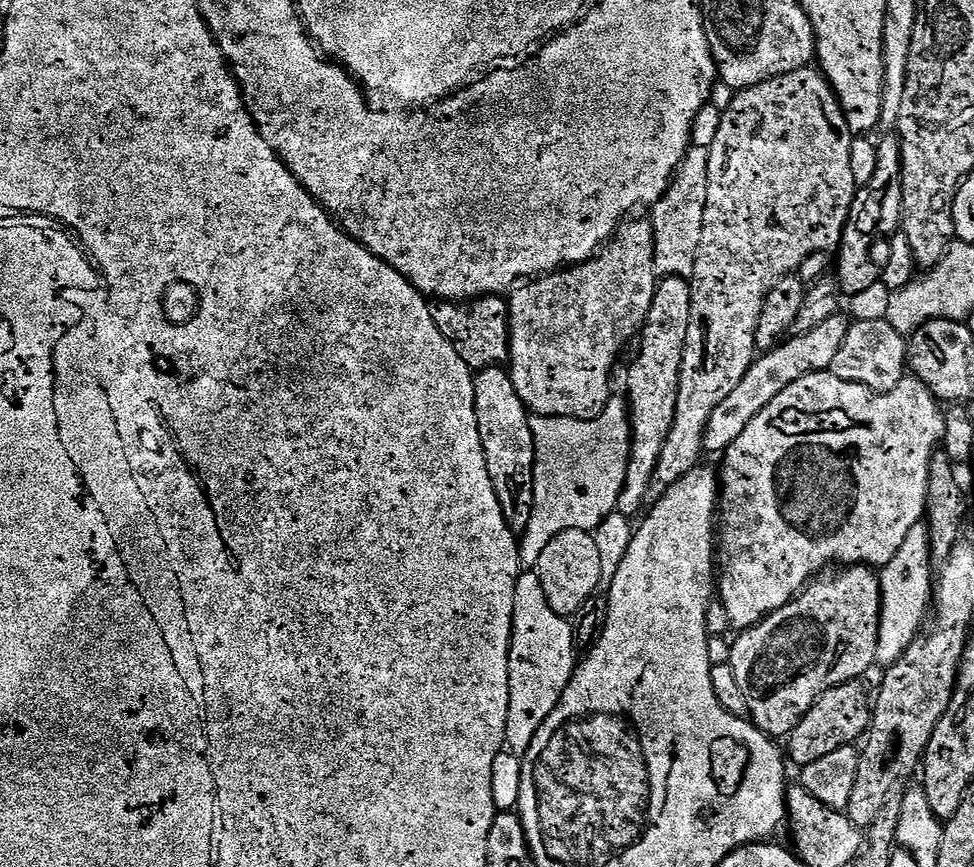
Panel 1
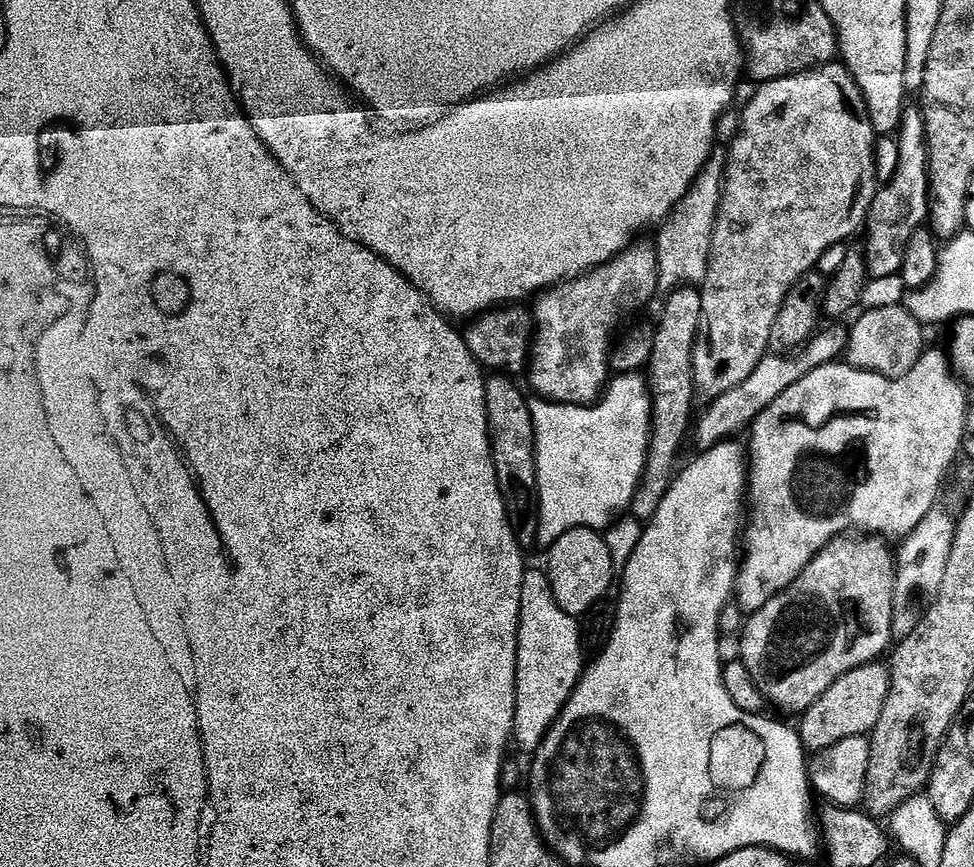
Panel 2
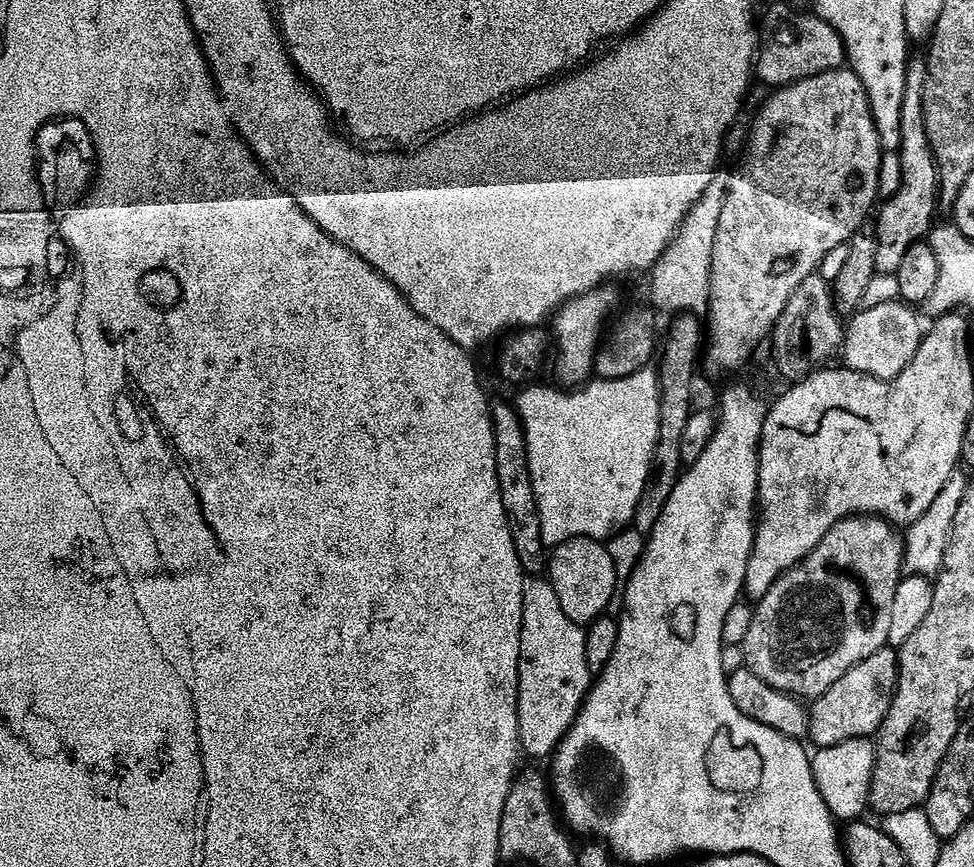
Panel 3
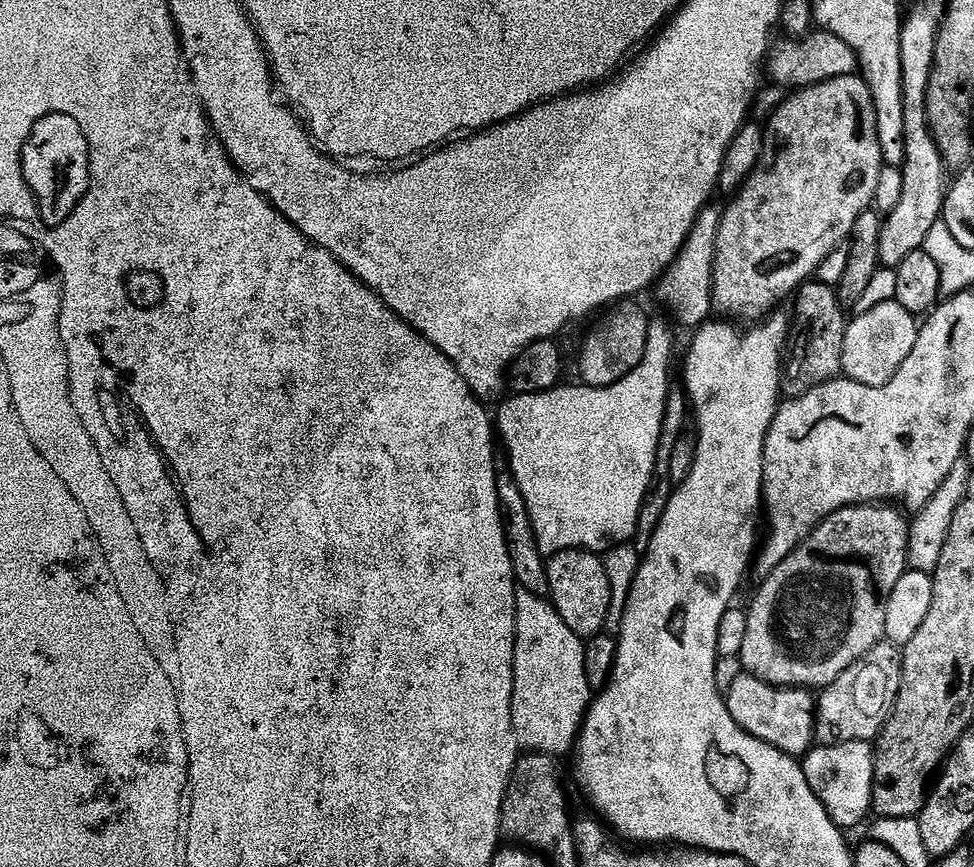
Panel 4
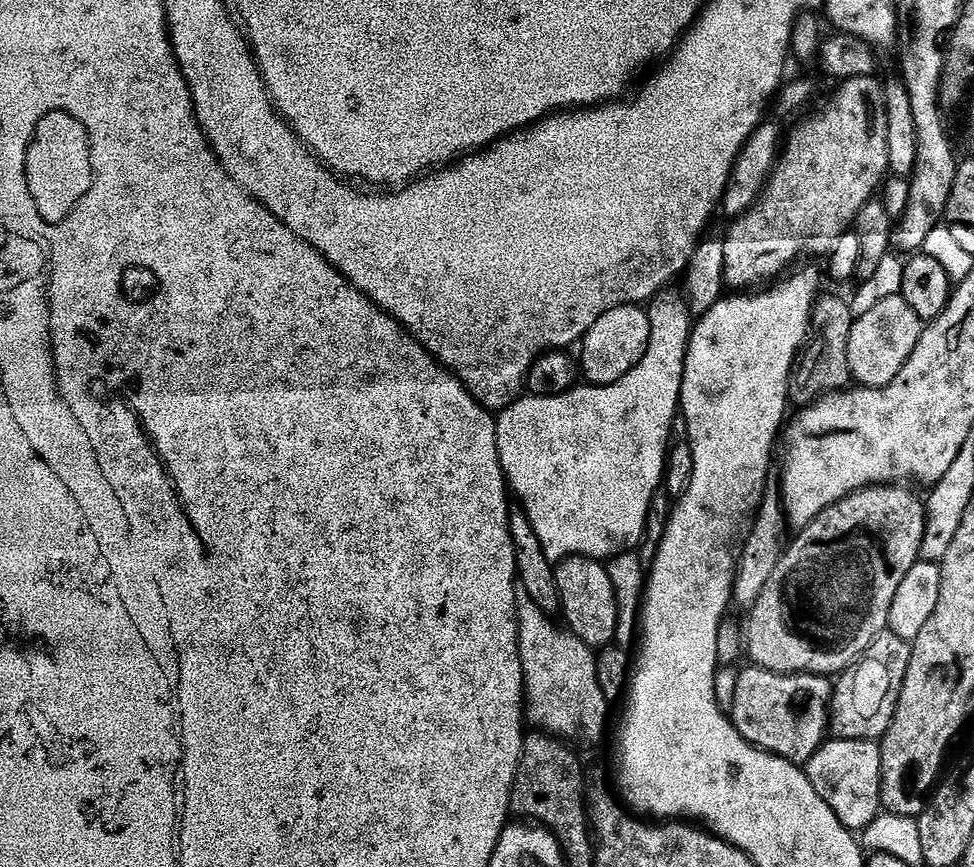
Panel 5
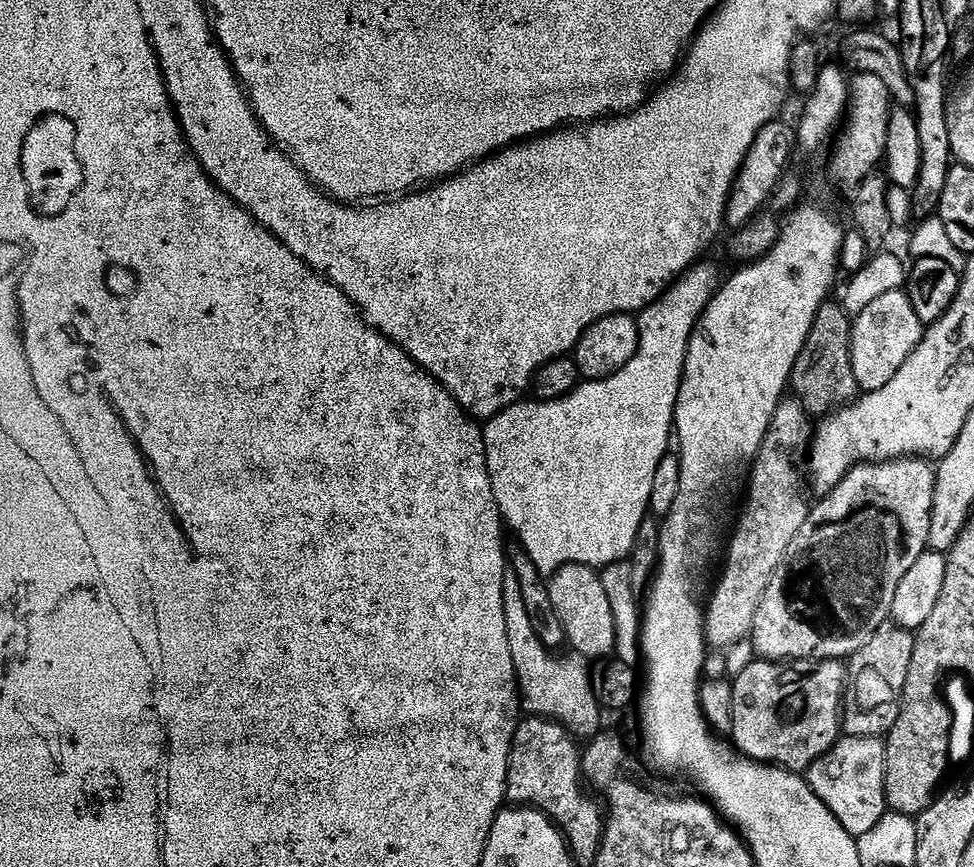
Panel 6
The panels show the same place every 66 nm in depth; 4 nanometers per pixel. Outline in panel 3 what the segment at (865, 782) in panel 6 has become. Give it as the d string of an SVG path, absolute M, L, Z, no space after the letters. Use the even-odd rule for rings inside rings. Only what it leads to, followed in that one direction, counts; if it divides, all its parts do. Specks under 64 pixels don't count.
M871 739L851 740L838 746L821 748L811 757L814 782L831 810L840 822L856 822L865 811L869 811L868 799L872 790L874 766L876 765L876 745ZM844 820L844 821L843 821Z

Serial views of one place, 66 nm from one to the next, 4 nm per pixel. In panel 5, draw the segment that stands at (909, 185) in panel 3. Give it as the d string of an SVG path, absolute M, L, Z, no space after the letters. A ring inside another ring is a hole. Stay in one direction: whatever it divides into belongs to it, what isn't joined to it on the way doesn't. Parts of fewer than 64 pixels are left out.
M907 46L900 48L902 83L910 94L910 106L914 106L914 126L918 126L918 158L916 170L910 177L909 204L904 216L894 228L894 244L901 253L916 254L921 251L934 229L941 227L945 219L950 194L954 186L958 159L944 125L945 109L940 102L940 83L944 65L940 62L917 62L918 58Z

